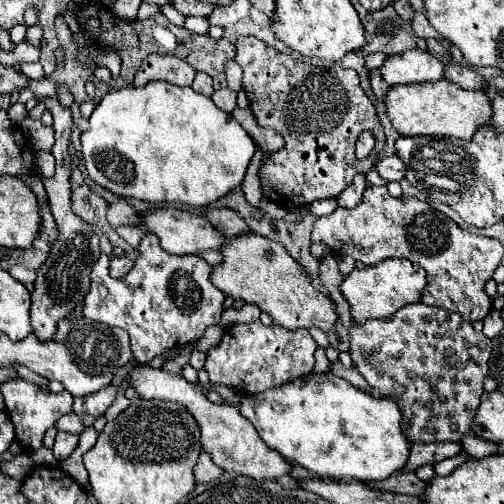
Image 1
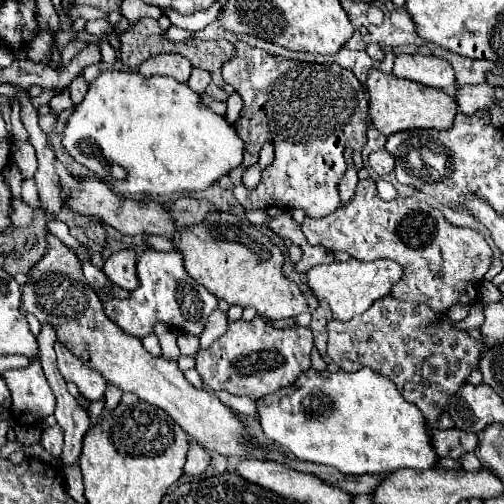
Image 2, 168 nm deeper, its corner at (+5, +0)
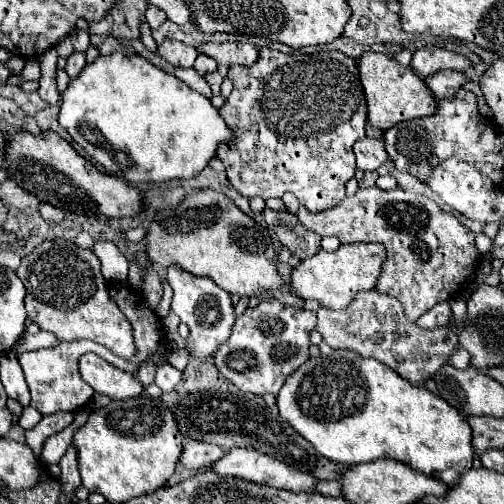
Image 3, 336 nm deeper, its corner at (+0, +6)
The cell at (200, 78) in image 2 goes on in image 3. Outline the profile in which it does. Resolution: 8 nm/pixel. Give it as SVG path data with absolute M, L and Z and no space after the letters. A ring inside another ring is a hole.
M199 54L199 56L197 56L197 60L195 60L195 70L197 70L201 76L205 76L205 74L209 74L209 72L217 70L217 62L215 62L213 58L209 58L209 56Z

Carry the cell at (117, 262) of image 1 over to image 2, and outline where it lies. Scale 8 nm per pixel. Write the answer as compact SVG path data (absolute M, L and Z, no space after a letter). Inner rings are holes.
M122 250L114 252L106 262L104 262L104 272L106 276L116 282L118 286L126 290L136 290L138 288L138 274L136 274L136 252L134 250Z

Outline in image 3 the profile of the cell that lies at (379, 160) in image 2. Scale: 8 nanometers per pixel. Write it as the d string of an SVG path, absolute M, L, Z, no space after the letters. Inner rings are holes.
M373 138L357 140L353 146L353 152L357 156L357 168L363 172L377 170L389 158L383 140L373 140Z

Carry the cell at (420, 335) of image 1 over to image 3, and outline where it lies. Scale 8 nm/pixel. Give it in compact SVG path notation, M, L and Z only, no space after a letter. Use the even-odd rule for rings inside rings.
M377 290L359 292L349 308L331 310L321 306L317 312L317 332L335 350L353 350L361 356L375 358L409 380L413 386L425 386L425 380L433 380L439 368L447 366L453 352L459 350L459 336L451 328L419 328L407 320L403 306L393 296Z

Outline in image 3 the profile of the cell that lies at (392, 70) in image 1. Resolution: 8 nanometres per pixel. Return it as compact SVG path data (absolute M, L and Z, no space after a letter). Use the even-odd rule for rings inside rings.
M423 48L413 52L411 68L421 76L433 76L439 70L465 72L471 68L471 62L463 54L455 54L443 48Z

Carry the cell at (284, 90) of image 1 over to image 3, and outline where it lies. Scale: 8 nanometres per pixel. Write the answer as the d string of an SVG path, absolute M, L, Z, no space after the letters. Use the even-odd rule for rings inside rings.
M263 46L253 66L231 66L227 76L233 82L233 92L219 112L235 132L235 144L219 146L217 158L225 164L231 186L245 198L259 196L263 200L293 192L309 212L335 208L345 196L345 184L355 176L351 148L365 136L367 124L367 100L355 60L343 52L283 54Z

